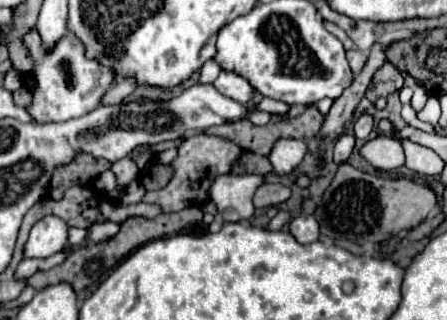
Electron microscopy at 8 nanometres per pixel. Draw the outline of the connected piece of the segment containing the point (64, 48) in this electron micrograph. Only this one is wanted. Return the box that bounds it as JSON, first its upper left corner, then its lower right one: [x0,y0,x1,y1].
[24,30,114,124]

